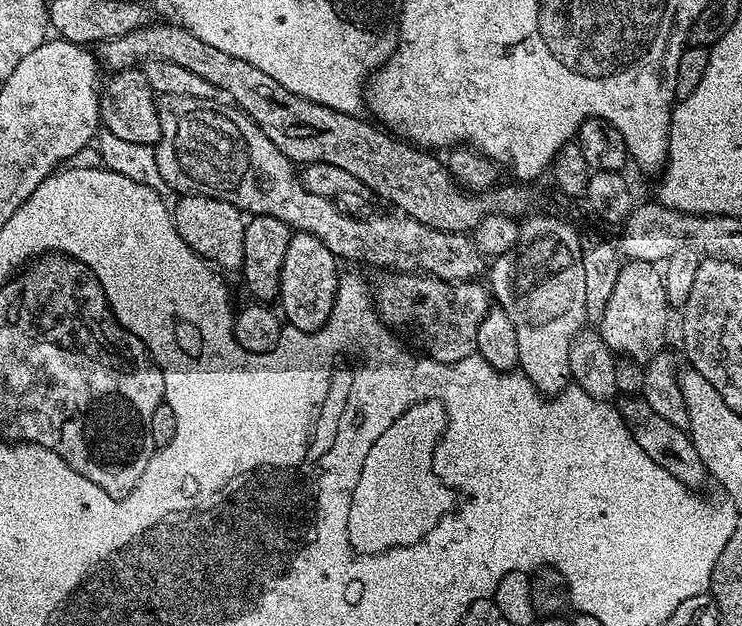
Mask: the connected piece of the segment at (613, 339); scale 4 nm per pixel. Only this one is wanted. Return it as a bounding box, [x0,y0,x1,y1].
[598,260,670,366]

